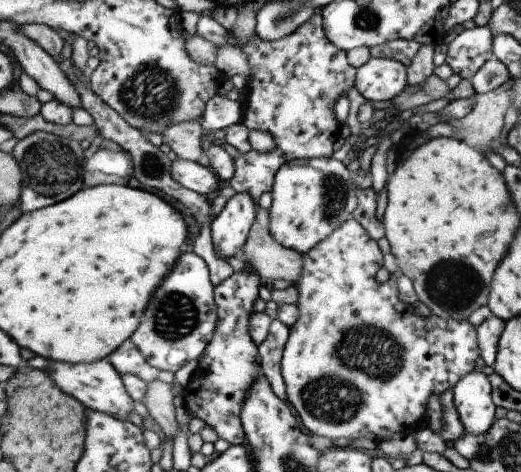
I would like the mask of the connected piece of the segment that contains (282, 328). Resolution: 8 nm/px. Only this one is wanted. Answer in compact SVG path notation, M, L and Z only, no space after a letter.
M276 319L271 327L271 334L261 345L261 360L264 373L271 381L277 394L290 403L287 381L283 374L283 357L289 345L292 328L282 320Z

